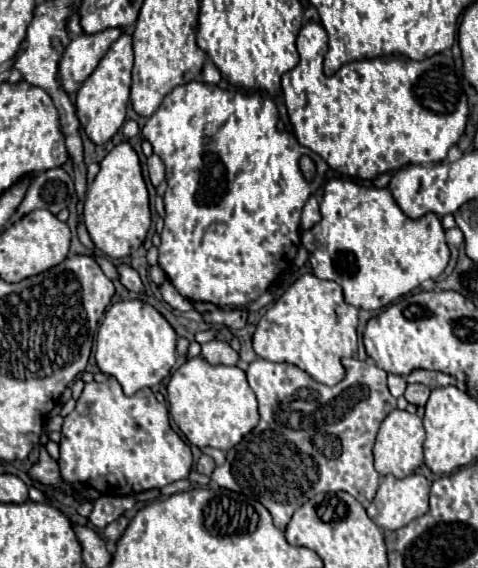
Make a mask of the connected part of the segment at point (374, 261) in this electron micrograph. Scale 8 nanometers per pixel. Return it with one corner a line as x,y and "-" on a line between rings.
331,178
323,188
319,208
321,222
301,232
301,244
309,252
313,274
337,282
343,288
345,302
355,308
385,308
423,280
437,278
449,262
439,216
429,212
419,220
411,220
387,188
359,184
349,178

